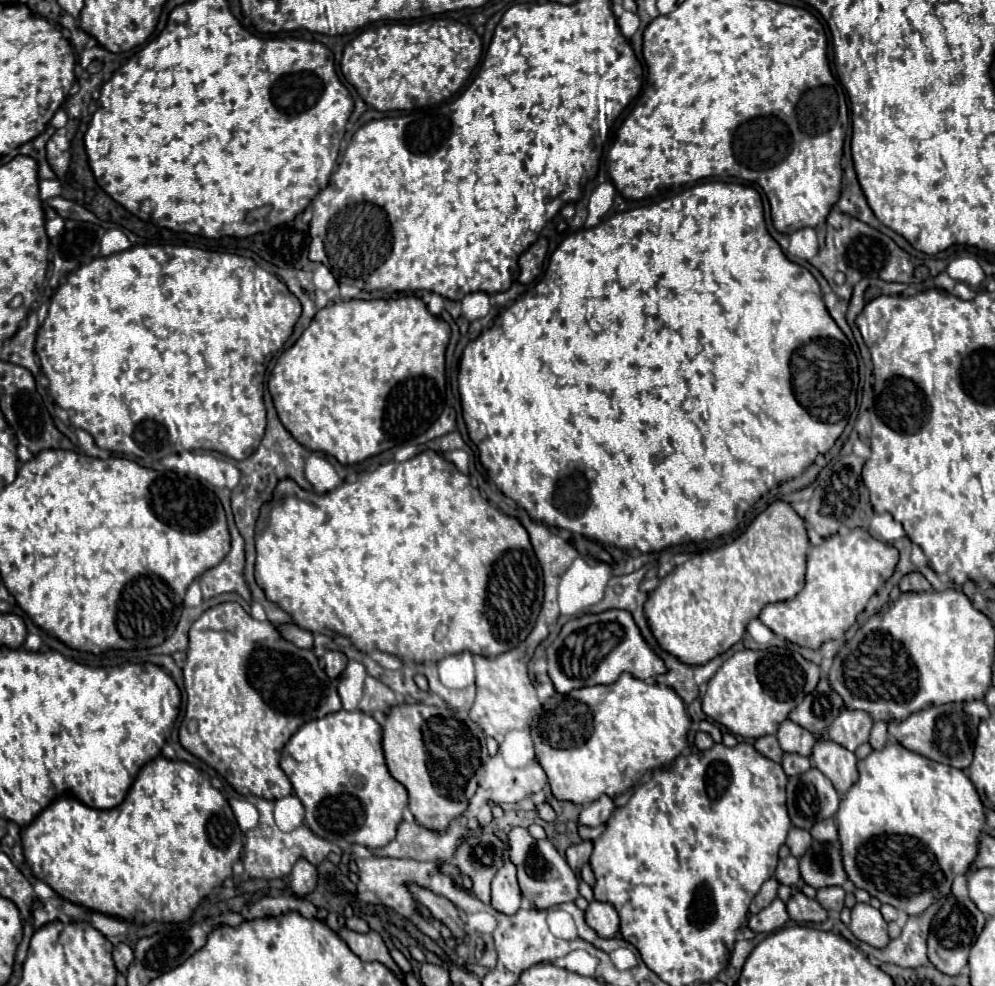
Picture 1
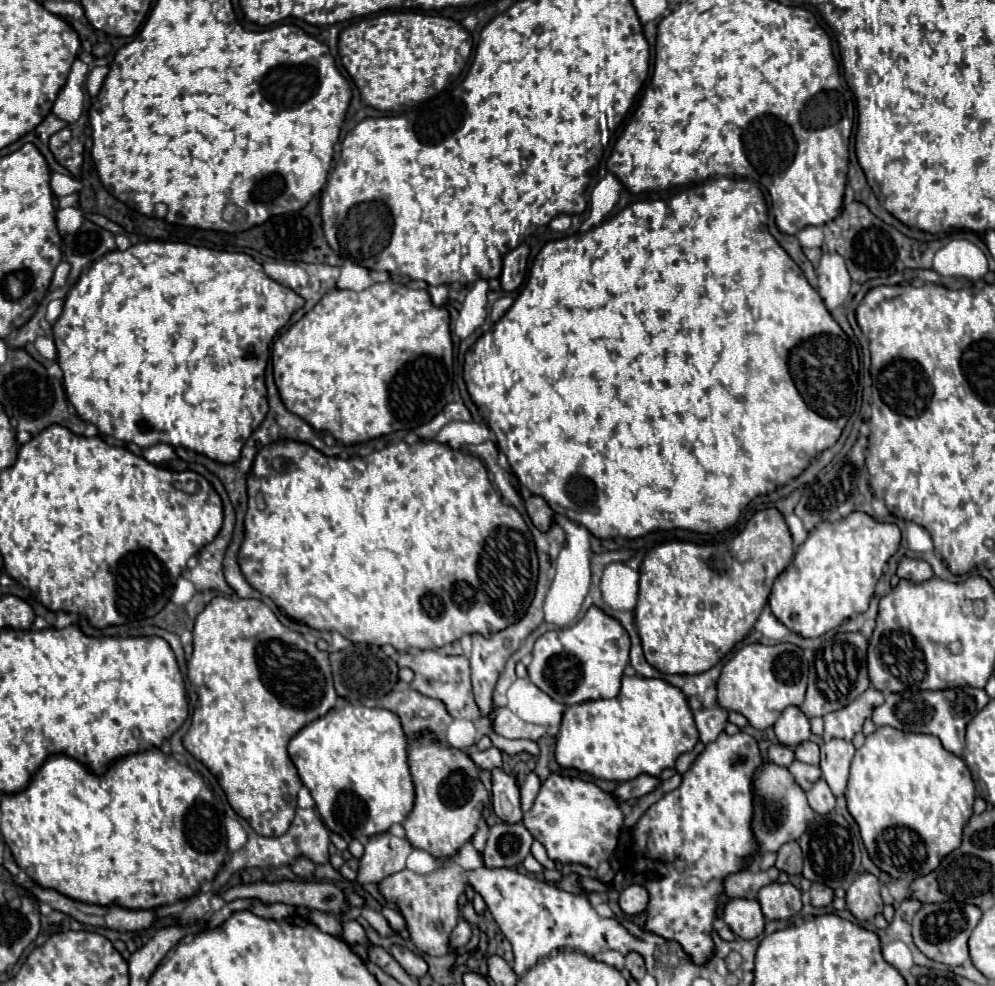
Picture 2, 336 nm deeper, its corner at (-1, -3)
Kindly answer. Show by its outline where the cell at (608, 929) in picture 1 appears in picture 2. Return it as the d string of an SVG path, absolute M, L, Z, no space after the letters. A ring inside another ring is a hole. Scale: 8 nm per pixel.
M628 885L622 893L620 893L620 899L618 899L618 905L620 909L626 913L626 915L638 915L646 909L648 905L648 893L642 885Z

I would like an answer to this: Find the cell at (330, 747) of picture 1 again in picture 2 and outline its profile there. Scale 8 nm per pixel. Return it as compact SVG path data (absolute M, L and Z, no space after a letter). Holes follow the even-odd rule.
M350 702L342 709L332 709L290 739L288 755L296 765L304 787L312 793L324 825L346 841L384 833L390 825L402 823L414 807L414 785L406 761L406 737L400 719L388 709Z

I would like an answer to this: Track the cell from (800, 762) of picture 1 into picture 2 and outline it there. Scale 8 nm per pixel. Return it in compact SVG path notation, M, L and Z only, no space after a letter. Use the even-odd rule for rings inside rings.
M806 741L806 743L800 743L798 747L794 747L794 755L798 761L810 763L810 765L818 765L818 761L820 761L818 745L812 741Z

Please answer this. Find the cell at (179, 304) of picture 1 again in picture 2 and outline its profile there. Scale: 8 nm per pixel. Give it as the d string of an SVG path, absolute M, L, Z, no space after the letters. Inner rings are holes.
M146 241L128 247L126 251L110 251L100 261L96 261L86 273L80 275L78 283L68 291L60 319L52 327L54 343L58 349L58 365L64 371L64 389L68 401L74 405L76 413L86 421L98 427L102 435L108 435L122 443L136 443L146 449L156 443L166 443L172 447L192 449L202 453L218 463L236 463L246 439L258 429L268 413L264 371L268 363L270 343L278 331L290 321L292 313L304 307L304 299L296 295L290 287L284 287L270 279L262 265L256 263L246 253L228 253L214 251L206 247L194 247L188 243L164 243L164 241Z

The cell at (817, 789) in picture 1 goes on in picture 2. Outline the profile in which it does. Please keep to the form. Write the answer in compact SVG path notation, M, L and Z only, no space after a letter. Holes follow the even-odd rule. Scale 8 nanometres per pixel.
M794 761L788 769L790 769L794 781L796 781L804 791L808 791L808 789L822 777L820 767L816 767L816 765L806 765L806 763L800 763L800 761Z

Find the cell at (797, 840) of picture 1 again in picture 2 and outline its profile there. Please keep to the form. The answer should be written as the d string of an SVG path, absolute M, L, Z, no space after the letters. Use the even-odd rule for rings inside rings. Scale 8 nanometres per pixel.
M764 761L758 777L754 779L754 821L752 831L760 843L760 851L778 851L784 843L798 841L806 831L814 811L806 801L806 793L794 783L794 777L786 767L778 767L774 763Z

